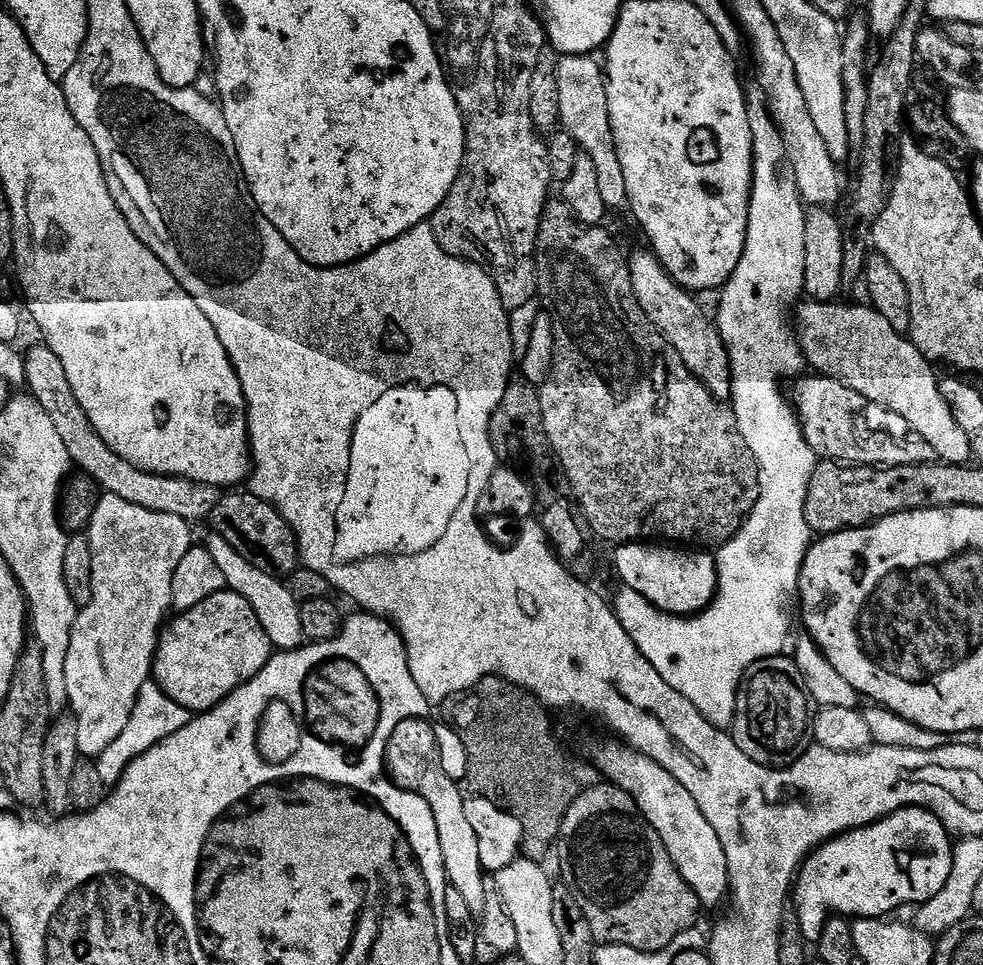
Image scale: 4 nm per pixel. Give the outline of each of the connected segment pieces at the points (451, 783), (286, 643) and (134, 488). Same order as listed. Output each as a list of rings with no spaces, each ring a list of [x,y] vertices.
[[[440,768],[429,769],[418,784],[420,795],[424,796],[436,816],[440,841],[444,845],[444,864],[451,887],[460,894],[460,899],[473,917],[481,917],[486,911],[488,899],[484,886],[484,867],[481,860],[480,839],[469,822],[467,799],[463,796],[459,783]]]
[[[223,538],[207,541],[206,546],[214,554],[214,558],[224,572],[224,577],[228,579],[228,588],[234,592],[241,592],[252,603],[252,609],[260,616],[260,620],[264,623],[264,628],[268,631],[268,637],[272,639],[273,645],[280,650],[301,647],[306,640],[306,637],[304,637],[306,620],[302,615],[301,601],[293,596],[291,587],[285,581],[283,584],[282,581],[275,580],[275,578],[280,578],[273,575],[271,571],[265,570],[259,563],[253,562],[240,549],[233,548]]]
[[[46,346],[27,350],[24,361],[26,384],[29,384],[31,395],[56,417],[56,425],[62,438],[68,443],[73,465],[84,467],[83,475],[96,481],[105,493],[126,498],[126,502],[134,502],[134,506],[142,506],[146,510],[154,510],[158,514],[174,514],[178,518],[195,522],[207,521],[218,510],[222,499],[221,489],[213,484],[194,481],[186,476],[162,476],[157,472],[144,472],[129,460],[117,454],[115,448],[100,436],[92,425],[87,410],[78,402],[74,390],[70,386],[70,378],[66,378],[66,370],[54,354]]]

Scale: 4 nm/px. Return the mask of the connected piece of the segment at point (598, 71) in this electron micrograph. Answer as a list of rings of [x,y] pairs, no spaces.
[[[590,54],[566,56],[560,60],[559,99],[564,99],[564,111],[559,114],[559,119],[572,140],[583,151],[587,150],[590,156],[588,158],[597,174],[602,200],[610,210],[622,207],[625,209],[628,204],[628,188],[611,128],[607,73],[603,65],[599,65],[595,60],[596,58]]]

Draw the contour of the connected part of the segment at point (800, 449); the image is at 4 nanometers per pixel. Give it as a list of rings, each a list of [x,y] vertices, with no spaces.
[[[757,139],[754,144],[754,175],[752,177],[752,201],[748,203],[748,237],[746,238],[746,246],[742,258],[738,262],[738,266],[734,270],[734,274],[729,278],[728,283],[724,285],[720,296],[720,313],[715,313],[714,320],[719,325],[721,337],[728,348],[732,363],[732,381],[735,388],[733,399],[733,412],[738,422],[739,432],[747,440],[747,445],[750,446],[751,452],[755,456],[756,464],[759,466],[759,486],[760,494],[759,501],[755,504],[754,510],[745,520],[743,526],[740,527],[739,534],[735,535],[730,543],[724,544],[721,547],[716,557],[716,564],[719,570],[719,586],[716,591],[716,597],[700,613],[695,613],[690,616],[679,616],[676,613],[665,612],[663,608],[656,607],[652,601],[647,600],[642,594],[638,594],[638,590],[624,586],[621,587],[621,592],[614,599],[614,611],[618,619],[622,622],[624,629],[630,634],[633,642],[639,646],[640,653],[652,663],[654,670],[658,670],[662,678],[674,690],[678,690],[684,697],[699,712],[716,728],[729,729],[736,720],[737,698],[740,692],[740,685],[743,684],[744,676],[748,672],[750,665],[754,665],[759,660],[765,660],[766,657],[781,655],[787,648],[788,632],[790,630],[790,604],[795,599],[799,591],[801,566],[808,555],[808,550],[812,545],[814,533],[807,522],[806,506],[809,496],[809,488],[813,480],[813,473],[816,470],[818,457],[809,443],[806,442],[804,429],[801,424],[801,419],[795,410],[795,407],[790,406],[786,400],[782,388],[780,386],[783,378],[788,378],[799,372],[800,367],[805,367],[806,360],[802,355],[802,348],[798,343],[797,337],[794,335],[794,328],[788,325],[788,311],[801,299],[802,293],[805,291],[805,274],[806,274],[806,204],[801,199],[800,193],[794,187],[793,181],[779,180],[776,177],[776,163],[782,160],[782,148],[779,143],[769,144],[766,140]]]

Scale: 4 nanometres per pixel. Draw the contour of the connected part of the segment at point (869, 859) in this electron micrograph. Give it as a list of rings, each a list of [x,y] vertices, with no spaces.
[[[917,806],[900,808],[865,828],[854,828],[851,832],[824,841],[799,869],[794,884],[794,900],[800,903],[798,921],[805,936],[819,937],[830,914],[839,914],[845,918],[884,918],[896,914],[899,908],[907,904],[919,906],[934,898],[951,876],[954,840],[948,835],[949,829],[936,812]]]

